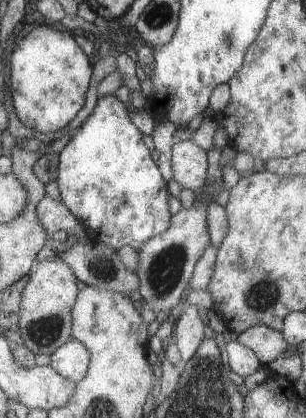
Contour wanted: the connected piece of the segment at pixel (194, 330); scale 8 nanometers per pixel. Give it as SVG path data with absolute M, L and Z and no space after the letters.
M188 305L176 312L176 321L173 326L173 343L181 355L181 361L187 362L199 348L203 337L203 321L199 314L201 308L196 308L196 305Z

